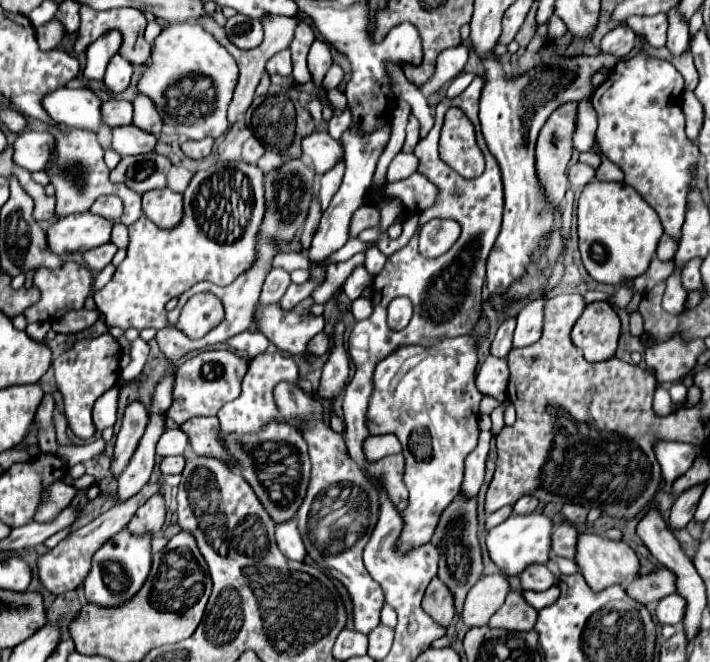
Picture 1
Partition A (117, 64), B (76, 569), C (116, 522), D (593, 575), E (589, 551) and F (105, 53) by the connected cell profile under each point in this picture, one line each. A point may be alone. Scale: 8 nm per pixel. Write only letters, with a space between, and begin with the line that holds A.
A
B C
D E
F

